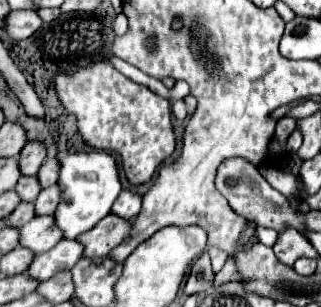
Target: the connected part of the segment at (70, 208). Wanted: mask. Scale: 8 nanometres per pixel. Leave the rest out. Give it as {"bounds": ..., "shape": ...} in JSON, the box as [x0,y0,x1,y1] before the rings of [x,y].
{"bounds":[54,152,122,238],"shape":[[[82,152],[78,156],[58,156],[62,162],[60,170],[60,188],[62,188],[62,202],[54,212],[56,226],[64,232],[66,238],[76,238],[82,232],[94,228],[106,214],[110,214],[114,200],[118,198],[122,184],[118,174],[116,158],[108,152]]]}

